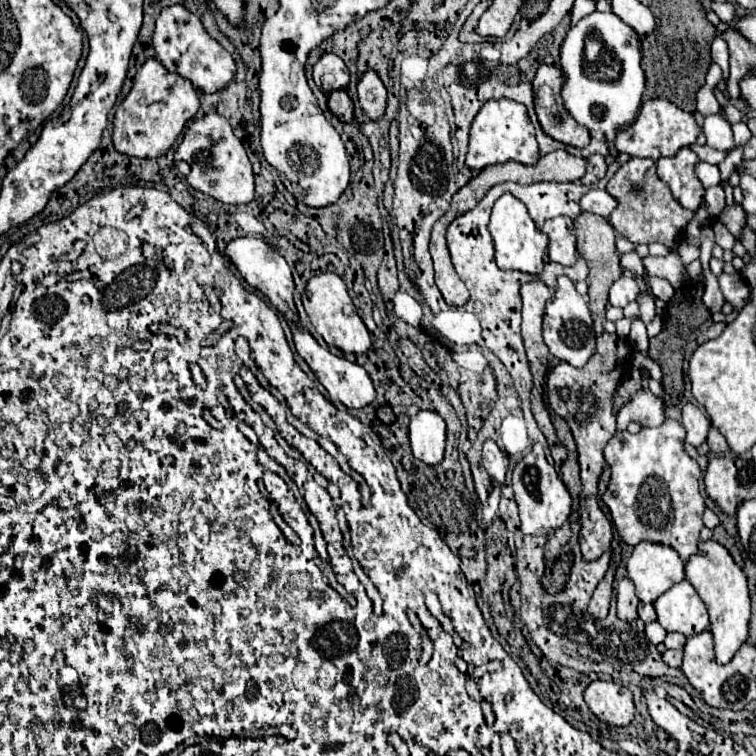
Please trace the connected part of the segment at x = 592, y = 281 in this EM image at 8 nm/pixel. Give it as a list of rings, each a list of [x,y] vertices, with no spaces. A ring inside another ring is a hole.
[[[584,211],[578,215],[578,219],[574,219],[574,235],[578,239],[578,253],[586,259],[586,263],[590,267],[590,275],[588,275],[590,311],[592,311],[592,315],[604,313],[604,307],[608,303],[608,289],[622,275],[620,257],[616,253],[616,231],[604,217]]]

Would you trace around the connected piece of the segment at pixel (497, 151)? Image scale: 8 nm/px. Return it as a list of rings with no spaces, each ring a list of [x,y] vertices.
[[[490,99],[476,113],[470,129],[470,149],[466,155],[466,165],[474,171],[484,167],[518,161],[524,165],[534,165],[538,161],[538,143],[534,137],[534,125],[530,123],[528,111],[522,103],[512,99]]]

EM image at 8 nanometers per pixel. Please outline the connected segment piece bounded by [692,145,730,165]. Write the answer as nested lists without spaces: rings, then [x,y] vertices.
[[[692,145],[692,149],[698,153],[698,157],[702,161],[706,161],[710,165],[720,165],[726,159],[726,155],[730,153],[730,151],[716,151],[716,149],[708,147],[708,145],[702,145],[702,147],[700,145]]]

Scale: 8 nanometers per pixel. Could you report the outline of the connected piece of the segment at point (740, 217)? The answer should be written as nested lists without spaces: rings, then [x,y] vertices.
[[[726,205],[719,219],[736,239],[740,239],[740,233],[746,223],[746,213],[741,205]]]

